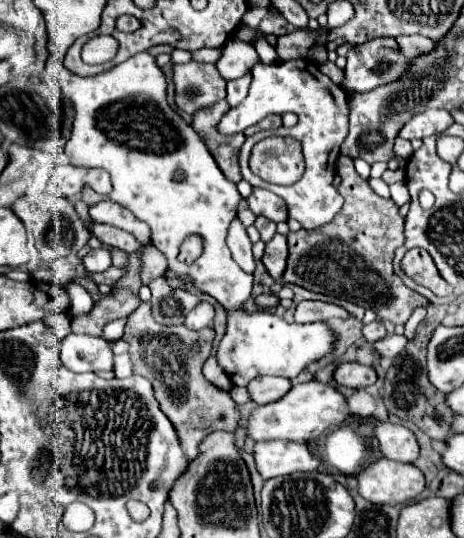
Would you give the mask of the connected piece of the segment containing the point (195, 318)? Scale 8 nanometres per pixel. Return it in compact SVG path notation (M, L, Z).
M201 301L189 315L187 315L187 321L185 325L191 327L193 331L199 331L199 329L205 329L205 327L211 327L213 323L213 317L215 317L215 311L209 303Z

